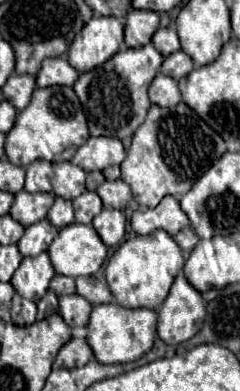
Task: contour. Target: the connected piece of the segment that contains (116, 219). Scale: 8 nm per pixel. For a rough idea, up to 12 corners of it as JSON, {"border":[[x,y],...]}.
{"border":[[102,209],[92,225],[108,247],[124,237],[122,211]]}

